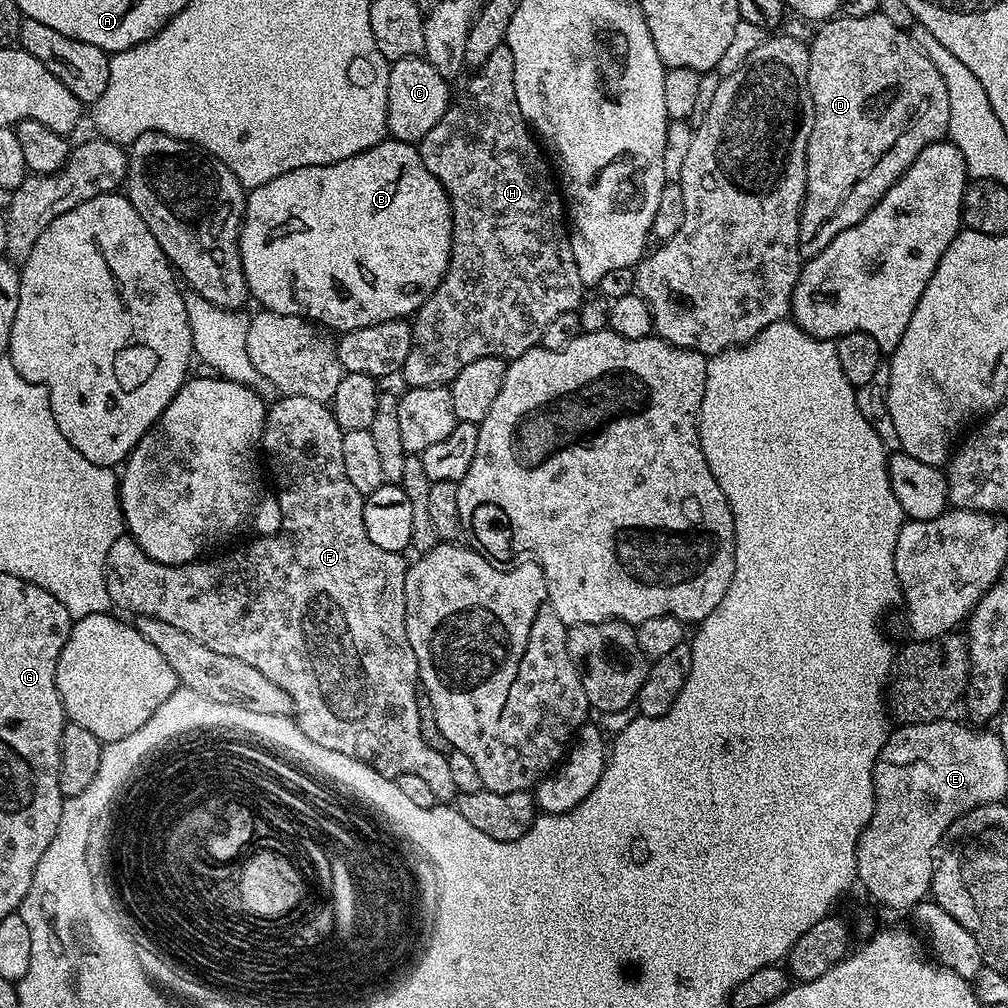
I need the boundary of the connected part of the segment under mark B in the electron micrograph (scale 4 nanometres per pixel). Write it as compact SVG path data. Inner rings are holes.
M385 138L370 150L354 154L342 162L295 168L286 174L278 174L278 178L262 186L251 189L246 196L244 222L240 226L240 257L251 299L257 300L261 309L287 316L303 316L305 320L319 322L325 329L337 328L337 333L340 334L381 324L387 320L411 317L424 305L426 298L434 294L438 282L442 282L450 262L451 249L452 207L442 182L438 182L438 178L434 178L434 174L426 170L417 145L404 144L391 138Z

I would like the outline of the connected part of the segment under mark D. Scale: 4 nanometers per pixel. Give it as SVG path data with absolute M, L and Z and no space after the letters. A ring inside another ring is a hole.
M878 11L866 18L850 18L840 14L831 20L823 21L817 28L820 29L817 30L816 37L808 44L808 57L810 58L808 89L814 106L814 122L806 146L806 190L804 191L804 205L800 208L800 254L804 258L814 257L822 250L826 250L826 246L830 246L830 242L834 242L834 238L838 238L842 230L854 226L852 223L852 180L859 176L860 172L867 171L867 168L871 167L872 161L880 156L880 152L883 152L884 148L887 148L888 144L899 136L900 129L907 124L908 118L915 116L918 110L926 114L947 112L949 102L946 82L942 82L942 74L938 73L938 66L930 62L928 55L913 42L911 35L905 29L892 25L881 12Z

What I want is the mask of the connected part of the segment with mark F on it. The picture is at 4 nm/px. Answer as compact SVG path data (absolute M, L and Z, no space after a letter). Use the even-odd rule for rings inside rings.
M284 394L267 409L264 417L262 452L266 457L270 472L270 467L272 467L273 474L280 476L278 499L284 523L279 532L282 534L286 534L286 530L304 532L304 552L290 556L290 568L266 566L266 536L256 536L250 539L252 541L245 548L236 548L233 552L226 553L225 556L214 557L213 560L201 558L193 560L191 564L163 564L151 560L131 536L121 534L114 542L114 546L110 546L110 554L106 554L104 563L106 590L117 609L129 608L130 611L140 616L153 616L162 622L170 622L170 626L178 626L178 630L190 634L190 638L202 642L202 646L210 646L210 650L218 650L218 654L230 654L230 658L238 658L246 662L246 666L254 666L258 674L266 674L266 678L274 682L274 686L282 686L282 690L290 694L296 725L300 727L302 734L306 734L306 738L310 738L312 742L318 742L318 746L327 746L330 750L342 750L342 754L350 754L350 758L358 758L366 762L383 776L395 778L402 774L414 774L430 785L430 790L434 790L434 798L437 802L452 802L455 801L458 793L454 786L454 777L450 775L448 757L445 753L430 750L430 746L426 746L426 738L422 738L422 726L418 722L416 694L420 684L420 671L418 658L414 658L414 646L410 646L410 638L406 634L404 583L409 561L403 560L405 557L399 552L382 550L382 546L374 546L374 542L370 542L370 534L366 534L364 525L364 497L358 490L354 490L350 478L346 478L346 462L342 462L344 434L344 429L338 426L335 412L323 400Z

